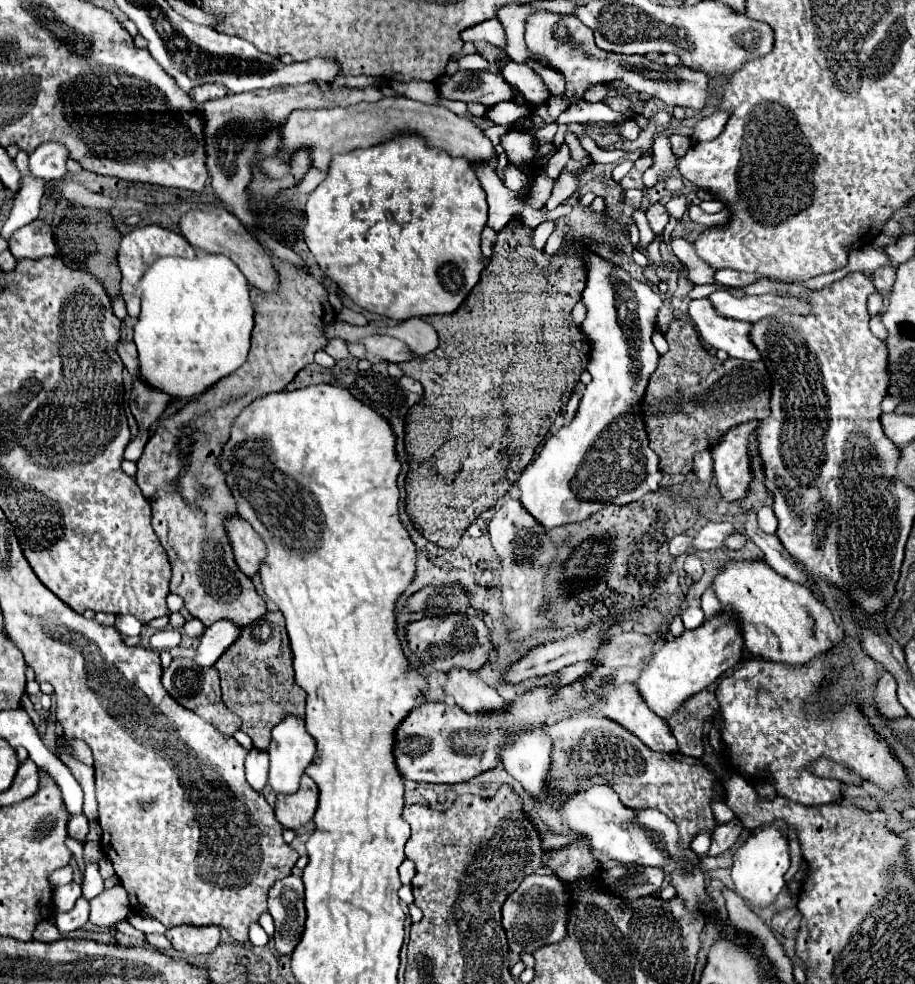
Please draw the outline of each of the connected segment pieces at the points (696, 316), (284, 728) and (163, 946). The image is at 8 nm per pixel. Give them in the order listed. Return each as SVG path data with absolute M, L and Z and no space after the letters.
M708 298L692 300L688 314L698 328L700 338L704 336L702 340L708 346L716 350L724 350L734 358L760 360L760 352L750 340L750 330L752 330L750 322L740 322L734 318L720 318L720 314L712 310L712 304L708 302Z
M292 714L284 716L282 722L272 730L272 744L268 748L270 754L270 770L268 770L268 786L274 790L274 794L294 794L300 788L300 778L306 772L306 766L314 760L316 754L316 742L308 734L304 720L296 718Z
M150 934L150 936L146 936L146 942L148 942L148 944L152 944L156 950L166 952L166 954L172 950L172 944L170 944L164 936L158 936L158 934Z

